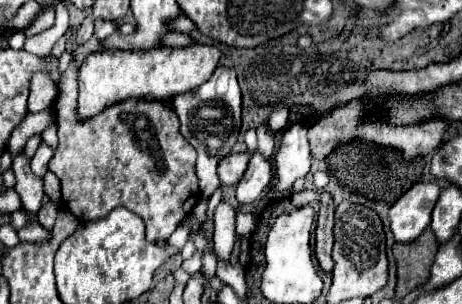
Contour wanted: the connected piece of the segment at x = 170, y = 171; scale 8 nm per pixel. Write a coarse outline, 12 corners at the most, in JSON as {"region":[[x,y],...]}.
{"region":[[59,84],[49,160],[79,220],[125,206],[165,244],[201,198],[171,106],[77,120]]}

